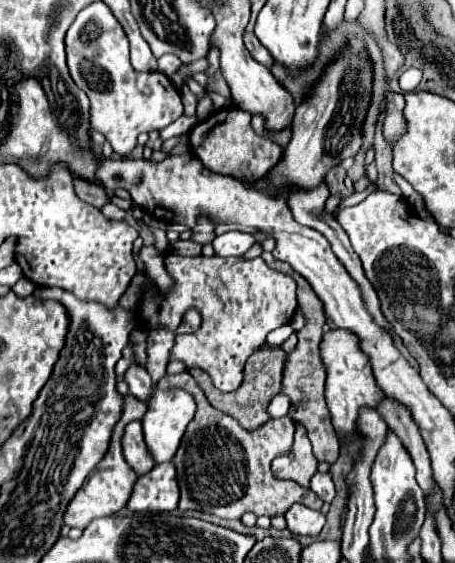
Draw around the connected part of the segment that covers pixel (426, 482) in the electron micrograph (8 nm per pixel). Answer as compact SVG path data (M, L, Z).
M383 397L379 403L377 413L387 421L387 425L399 435L403 445L407 447L415 467L417 467L417 481L425 495L433 487L433 477L431 477L431 461L427 447L423 445L423 437L419 433L419 425L415 425L415 419L411 417L409 409L403 409L399 401L391 401L391 397Z

